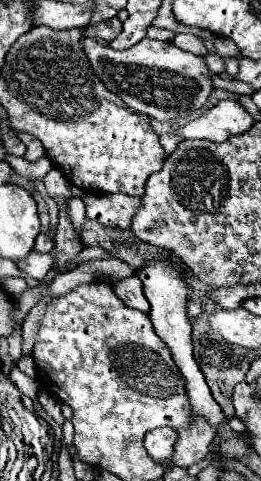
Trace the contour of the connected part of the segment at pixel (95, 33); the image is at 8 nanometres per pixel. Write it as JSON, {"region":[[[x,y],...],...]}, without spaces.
{"region":[[[107,19],[107,23],[99,23],[99,27],[85,27],[83,35],[85,37],[95,37],[95,39],[105,39],[105,41],[113,41],[121,31],[121,21],[115,19]]]}

